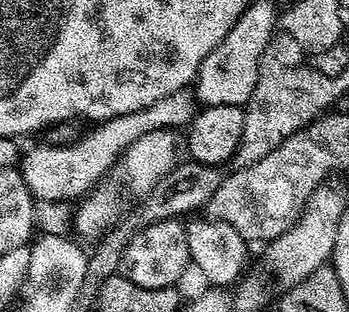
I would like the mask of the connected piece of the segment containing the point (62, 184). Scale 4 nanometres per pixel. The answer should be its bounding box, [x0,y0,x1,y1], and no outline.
[22,90,193,203]

